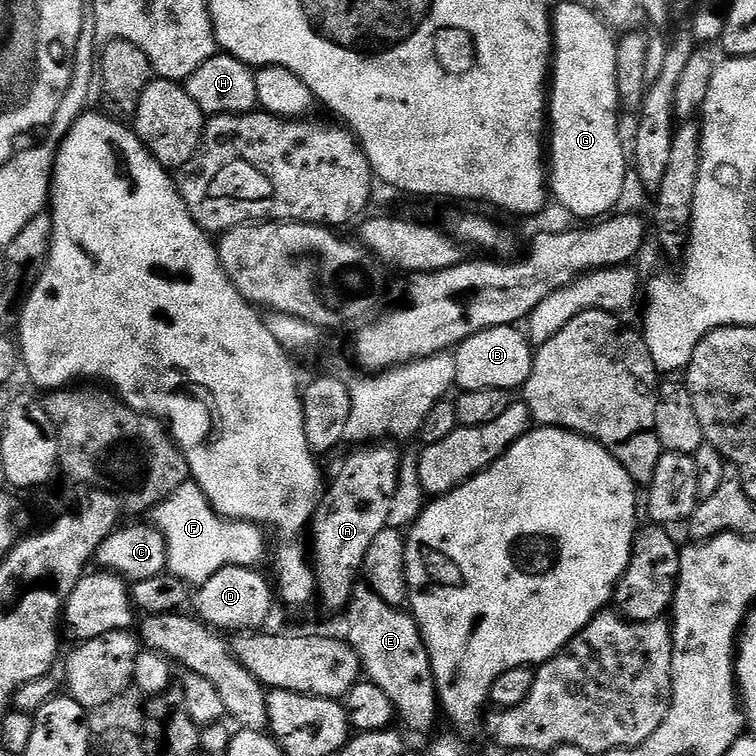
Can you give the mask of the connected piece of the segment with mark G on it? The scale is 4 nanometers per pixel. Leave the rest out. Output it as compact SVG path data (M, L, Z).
M560 4L555 5L552 17L552 35L554 37L554 59L550 69L550 99L548 101L548 120L550 121L550 140L552 136L552 148L550 144L550 192L566 211L572 216L577 216L580 222L596 222L607 217L613 211L612 208L624 196L624 187L630 180L630 160L626 155L626 144L620 141L620 112L622 105L618 86L616 85L616 45L617 37L610 31L609 25L591 7L584 4Z

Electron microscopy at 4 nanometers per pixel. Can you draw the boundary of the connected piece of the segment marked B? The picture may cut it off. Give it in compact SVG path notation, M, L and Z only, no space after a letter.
M519 327L487 328L475 332L457 344L454 349L456 357L456 384L463 391L486 390L487 388L523 389L526 378L530 378L533 345Z

